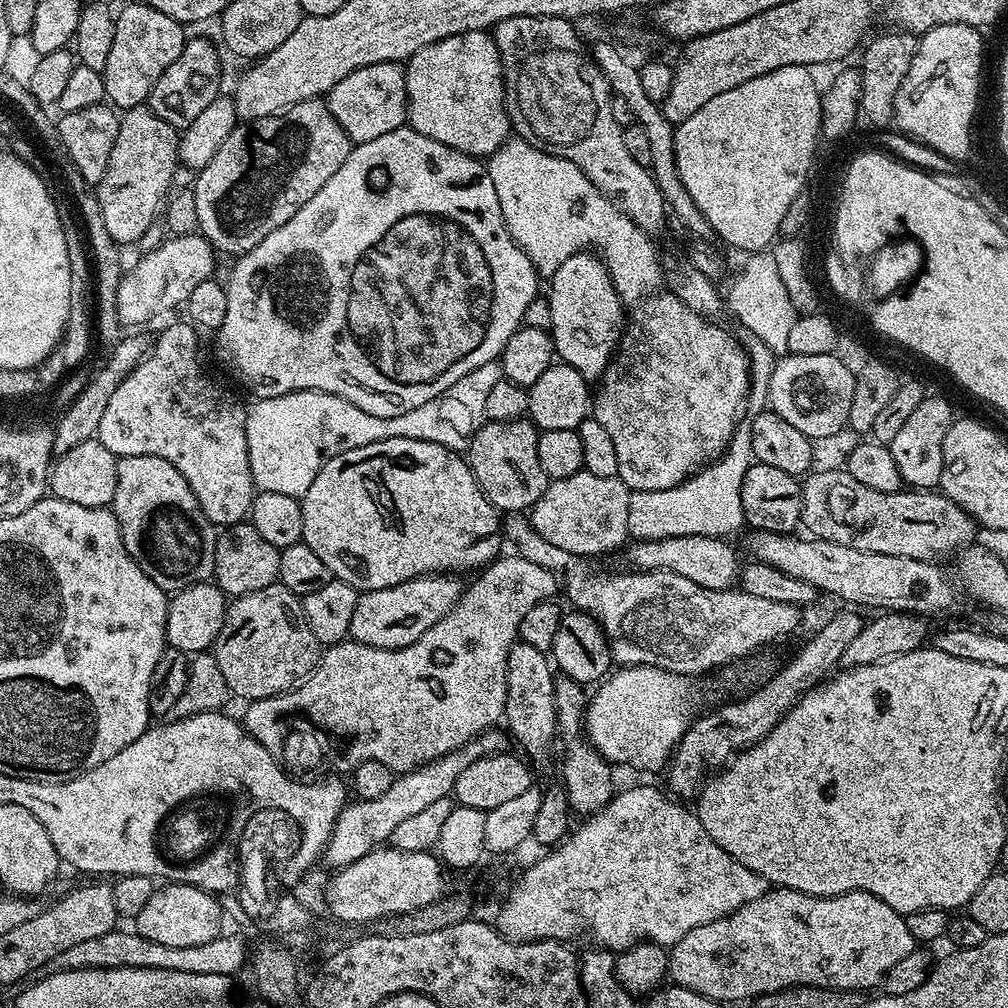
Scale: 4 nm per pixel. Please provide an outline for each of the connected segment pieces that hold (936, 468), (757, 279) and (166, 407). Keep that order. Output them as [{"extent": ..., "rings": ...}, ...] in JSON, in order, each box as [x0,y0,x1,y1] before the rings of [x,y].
[{"extent":[890,395,954,490],"rings":[[[925,395],[917,409],[906,418],[890,445],[894,462],[898,462],[901,481],[912,490],[932,490],[942,478],[942,442],[946,442],[946,430],[954,419],[952,404],[940,396]]]},{"extent":[726,251,797,354],"rings":[[[767,251],[753,252],[747,257],[744,273],[732,284],[732,289],[726,292],[726,308],[740,319],[744,328],[749,328],[770,351],[775,354],[788,352],[790,330],[797,318],[794,302],[790,302],[790,294],[786,294],[786,284],[778,274],[777,263],[772,254]]]},{"extent":[96,323,254,526],"rings":[[[191,323],[172,324],[169,328],[164,328],[160,332],[160,338],[151,345],[150,351],[140,361],[140,365],[131,372],[122,382],[122,386],[118,386],[118,390],[114,390],[114,394],[110,397],[110,402],[106,405],[106,410],[102,413],[102,422],[98,426],[96,436],[102,442],[102,446],[106,446],[106,450],[110,450],[118,458],[121,456],[137,456],[138,454],[146,454],[147,456],[157,456],[158,458],[166,458],[166,462],[170,462],[182,474],[182,478],[186,478],[186,482],[190,486],[190,490],[194,490],[194,494],[200,503],[200,509],[206,514],[206,518],[214,526],[227,526],[229,524],[239,524],[251,513],[252,498],[254,495],[254,485],[252,483],[252,471],[250,470],[250,454],[248,453],[248,435],[246,434],[246,426],[248,425],[248,408],[243,404],[226,385],[220,380],[215,380],[208,373],[208,364],[204,361],[204,356],[200,353],[200,336]]]}]

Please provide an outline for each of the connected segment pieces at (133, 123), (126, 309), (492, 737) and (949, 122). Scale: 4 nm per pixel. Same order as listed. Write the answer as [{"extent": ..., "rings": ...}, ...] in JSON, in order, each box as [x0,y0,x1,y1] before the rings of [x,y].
[{"extent":[98,107,180,246],"rings":[[[148,107],[129,108],[120,116],[118,138],[114,138],[114,150],[110,150],[108,169],[98,185],[102,222],[106,222],[106,230],[110,230],[110,238],[114,238],[117,244],[127,246],[142,239],[151,230],[152,223],[158,220],[162,205],[173,187],[172,179],[178,169],[179,151],[180,136],[177,129],[172,128],[170,122],[162,122],[162,118],[158,118],[158,114],[154,114]]]},{"extent":[116,234,217,325],"rings":[[[203,234],[169,235],[167,239],[157,248],[150,249],[129,272],[127,269],[121,275],[116,295],[116,309],[121,325],[144,324],[151,316],[156,316],[167,308],[187,305],[194,286],[213,275],[212,267],[215,266],[217,257],[207,237]]]},{"extent":[326,726,509,869],"rings":[[[493,726],[487,732],[480,733],[475,740],[463,744],[456,752],[449,756],[443,756],[440,760],[432,760],[423,764],[421,768],[415,768],[413,772],[405,772],[397,775],[392,781],[390,790],[373,800],[361,800],[359,798],[345,803],[340,809],[336,823],[332,826],[332,834],[326,845],[326,860],[332,863],[333,869],[344,867],[350,862],[358,862],[367,852],[381,847],[385,842],[391,841],[394,830],[405,818],[411,818],[418,814],[426,806],[438,802],[438,798],[448,796],[458,782],[458,774],[466,770],[472,762],[483,756],[492,756],[495,752],[503,752],[509,747],[509,737],[499,727]]]},{"extent":[895,24,985,161],"rings":[[[965,24],[934,26],[934,30],[919,37],[914,62],[910,62],[910,70],[906,70],[906,78],[896,95],[895,127],[913,136],[913,141],[932,140],[931,151],[937,157],[948,152],[945,161],[949,161],[951,156],[964,156],[964,148],[968,148],[968,116],[972,116],[972,104],[976,104],[976,80],[980,80],[980,48],[985,43],[981,29]]]}]

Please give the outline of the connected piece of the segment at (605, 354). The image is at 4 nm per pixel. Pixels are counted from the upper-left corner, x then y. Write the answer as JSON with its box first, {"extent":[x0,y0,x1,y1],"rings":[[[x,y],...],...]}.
{"extent":[546,251,626,382],"rings":[[[595,251],[575,252],[570,258],[566,258],[566,262],[558,266],[556,273],[550,277],[550,284],[552,284],[552,289],[546,292],[546,299],[550,302],[550,318],[552,319],[550,335],[552,345],[556,347],[556,356],[563,363],[578,369],[590,382],[599,381],[617,351],[622,329],[626,323],[626,308],[619,294],[616,293],[608,267]]]}

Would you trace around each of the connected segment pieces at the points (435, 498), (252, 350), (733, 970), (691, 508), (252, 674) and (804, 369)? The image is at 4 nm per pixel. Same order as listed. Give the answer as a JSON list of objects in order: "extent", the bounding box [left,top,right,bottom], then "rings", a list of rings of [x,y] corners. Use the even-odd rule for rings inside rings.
[{"extent":[302,438,502,594],"rings":[[[386,438],[385,440],[379,440],[378,442],[370,442],[370,446],[358,446],[357,448],[351,448],[346,450],[342,454],[338,454],[334,458],[330,458],[322,466],[322,470],[318,470],[318,478],[314,478],[314,482],[310,482],[310,490],[306,490],[306,494],[302,498],[302,530],[304,531],[303,543],[310,546],[310,550],[314,550],[314,554],[318,554],[318,558],[322,558],[322,562],[326,562],[326,566],[331,570],[333,577],[342,582],[346,582],[350,586],[356,588],[357,593],[363,594],[365,592],[373,592],[374,590],[386,590],[390,586],[398,586],[402,582],[407,580],[416,580],[419,576],[431,576],[433,574],[461,574],[460,572],[468,572],[471,568],[475,570],[483,569],[485,566],[492,563],[501,555],[502,540],[497,533],[502,528],[502,516],[501,513],[495,508],[492,503],[486,498],[486,494],[478,486],[478,482],[474,478],[472,473],[472,467],[468,465],[467,459],[457,449],[447,448],[436,442],[422,442],[418,438]]]},{"extent":[215,126,542,418],"rings":[[[411,126],[390,130],[390,134],[382,134],[382,138],[355,145],[338,174],[333,174],[326,186],[322,186],[290,222],[278,226],[274,234],[266,234],[254,250],[233,264],[236,265],[226,279],[226,322],[222,322],[215,333],[216,352],[221,362],[229,364],[242,383],[257,388],[259,399],[278,398],[291,392],[325,392],[378,418],[394,418],[406,414],[406,410],[418,410],[422,402],[438,398],[438,394],[450,390],[458,378],[466,378],[470,370],[478,370],[478,366],[497,359],[508,339],[521,327],[526,306],[537,299],[536,287],[542,283],[536,267],[514,242],[502,218],[502,206],[487,167],[477,157],[420,134]]]},{"extent":[670,886,918,1002],"rings":[[[776,886],[769,890],[766,895],[752,898],[750,902],[746,902],[746,906],[734,910],[729,916],[723,916],[712,922],[706,922],[694,930],[690,930],[676,944],[671,945],[670,976],[677,985],[721,1002],[744,1000],[747,996],[749,998],[765,996],[768,992],[781,992],[783,988],[794,988],[797,984],[809,984],[819,988],[837,988],[847,992],[858,992],[869,990],[868,988],[874,987],[875,984],[877,987],[883,981],[886,970],[890,970],[890,966],[897,964],[901,958],[906,958],[906,954],[910,954],[917,946],[918,942],[914,938],[914,934],[910,934],[910,926],[906,926],[904,916],[894,911],[890,906],[886,906],[886,902],[882,902],[882,898],[878,898],[874,894],[869,892],[847,892],[841,896],[811,896],[793,888]]]},{"extent":[629,426,754,541],"rings":[[[741,426],[737,428],[732,436],[732,442],[728,445],[723,456],[711,461],[707,466],[700,469],[695,476],[689,476],[678,486],[674,486],[670,490],[650,490],[649,492],[632,492],[629,498],[629,533],[637,541],[641,540],[661,540],[662,538],[678,538],[679,536],[718,536],[721,538],[731,537],[731,532],[736,532],[741,527],[745,527],[746,521],[744,518],[744,511],[742,510],[742,478],[746,474],[746,470],[754,463],[752,454],[752,434],[747,427]]]},{"extent":[214,582,322,702],"rings":[[[277,582],[262,590],[254,590],[254,594],[237,596],[229,603],[224,625],[214,645],[214,655],[222,675],[226,677],[229,693],[233,697],[245,696],[245,701],[251,702],[287,692],[311,676],[320,663],[322,646],[316,641],[314,630],[310,630],[306,622],[301,597]]]},{"extent":[768,354,854,441],"rings":[[[784,354],[772,368],[772,377],[768,380],[768,400],[771,411],[776,412],[790,426],[802,430],[812,441],[818,438],[826,438],[826,434],[834,434],[842,430],[848,424],[850,414],[850,402],[854,402],[854,378],[846,366],[842,366],[840,359],[834,354],[806,354],[805,356],[794,356]]]}]

